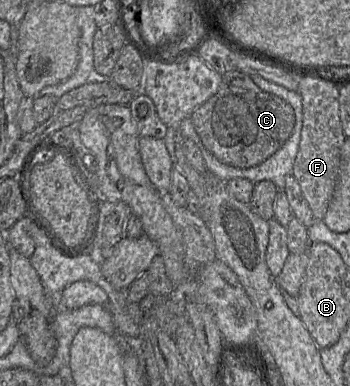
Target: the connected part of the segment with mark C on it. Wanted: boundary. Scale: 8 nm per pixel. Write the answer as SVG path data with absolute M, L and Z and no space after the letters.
M241 71L222 74L217 92L194 110L194 128L206 149L220 162L236 168L257 166L289 139L295 125L292 106L282 98L262 91Z

